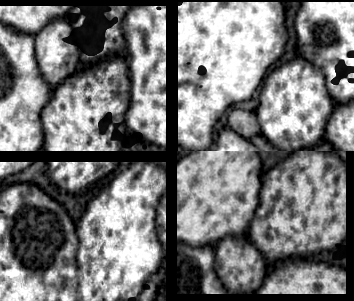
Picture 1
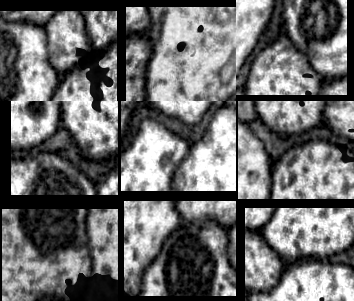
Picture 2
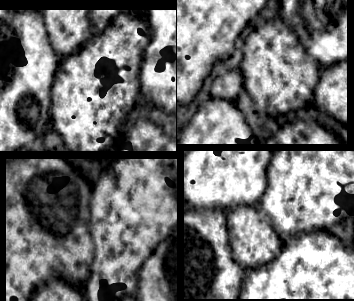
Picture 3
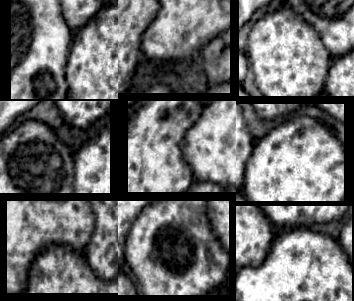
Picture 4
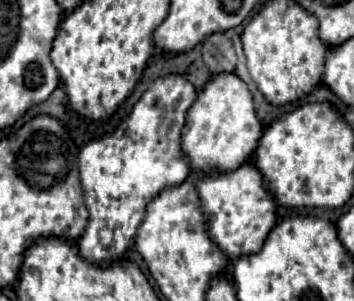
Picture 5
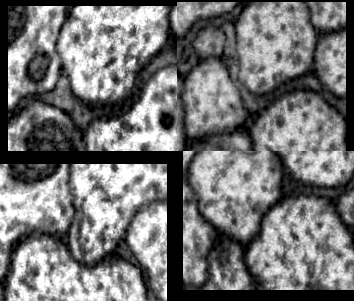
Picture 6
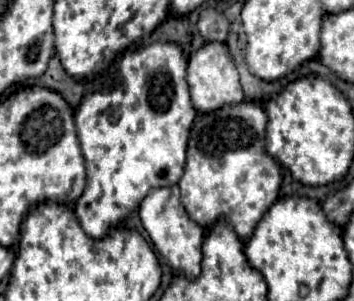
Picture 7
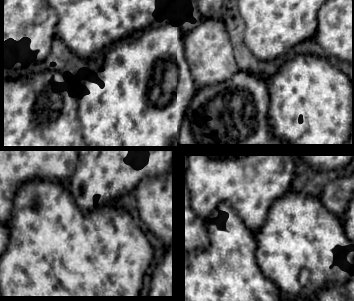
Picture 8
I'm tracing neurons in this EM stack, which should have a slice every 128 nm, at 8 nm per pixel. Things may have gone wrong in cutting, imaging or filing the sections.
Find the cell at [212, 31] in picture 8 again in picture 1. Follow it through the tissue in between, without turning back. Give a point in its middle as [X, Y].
[214, 193]

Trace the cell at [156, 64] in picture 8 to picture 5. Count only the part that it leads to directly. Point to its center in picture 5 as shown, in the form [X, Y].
[120, 173]

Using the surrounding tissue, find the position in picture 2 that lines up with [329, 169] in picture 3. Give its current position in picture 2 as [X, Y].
[325, 170]

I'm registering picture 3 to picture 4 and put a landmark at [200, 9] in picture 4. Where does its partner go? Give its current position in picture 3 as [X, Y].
[198, 10]

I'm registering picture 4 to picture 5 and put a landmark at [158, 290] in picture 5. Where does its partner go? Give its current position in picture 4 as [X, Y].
[150, 284]

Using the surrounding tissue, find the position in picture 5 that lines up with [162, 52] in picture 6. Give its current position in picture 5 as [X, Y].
[155, 46]

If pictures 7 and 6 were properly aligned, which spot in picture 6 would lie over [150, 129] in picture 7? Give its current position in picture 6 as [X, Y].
[157, 135]

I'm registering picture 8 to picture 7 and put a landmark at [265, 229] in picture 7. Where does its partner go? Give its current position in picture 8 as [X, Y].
[272, 234]

